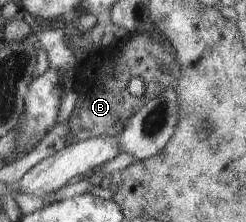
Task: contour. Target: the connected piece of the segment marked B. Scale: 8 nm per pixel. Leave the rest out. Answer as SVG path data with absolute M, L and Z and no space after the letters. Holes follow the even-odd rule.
M150 26L150 33L140 28L138 34L130 33L128 39L118 44L100 45L97 49L86 54L83 61L76 63L73 70L74 92L78 92L73 110L66 122L68 125L68 137L64 145L76 143L91 137L118 136L125 126L126 120L142 107L144 101L156 97L165 96L165 87L173 86L171 74L172 61L176 56L164 35ZM151 29L153 36L161 39L159 43L150 39ZM131 77L140 77L145 85L145 91L141 97L130 95L126 90L126 83Z

